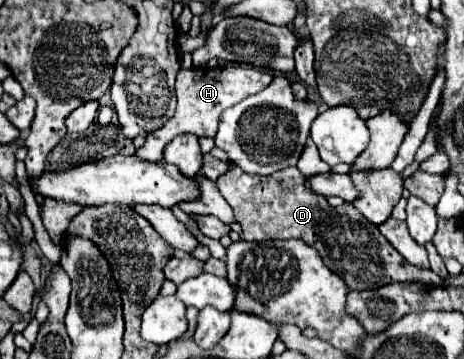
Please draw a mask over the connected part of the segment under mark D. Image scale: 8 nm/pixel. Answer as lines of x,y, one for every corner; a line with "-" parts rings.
230,164
228,172
216,180
220,194
234,208
236,222
242,226
244,240
304,240
316,248
324,264
338,274
350,290
376,290
392,282
422,282
444,286
428,268
418,268
406,262
396,248
380,234
378,226
364,220
364,216
350,204
332,208
326,198
304,188
304,176
298,168
286,168
270,176
256,176

